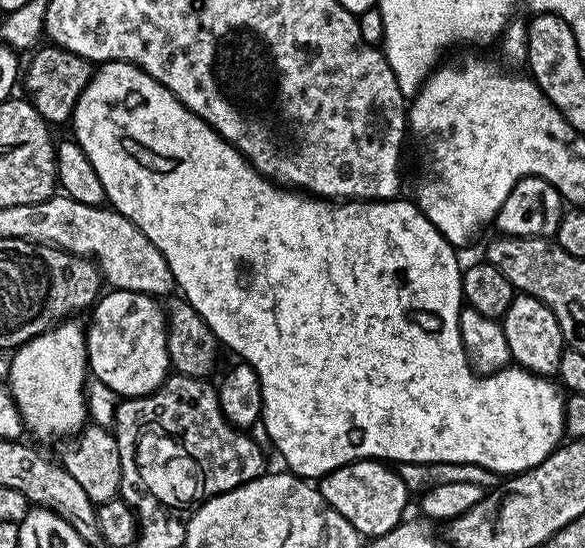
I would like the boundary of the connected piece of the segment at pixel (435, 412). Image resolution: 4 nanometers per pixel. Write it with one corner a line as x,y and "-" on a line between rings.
111,61
101,64
95,70
94,75
90,78
90,84
84,89
84,93
74,110
73,127
73,138
84,149
84,153
88,153
88,161
92,161
96,173
100,173
100,181
106,190
109,206
113,207
115,211
120,212
124,217
132,220
144,233
144,237
148,237
148,241
152,241
152,245
156,245
156,249
160,249
164,253
164,257
174,274
174,282
177,290
193,305
196,313
200,313
200,317
204,317
204,321
212,329
212,333
218,339
219,344
223,348
231,347
238,354
237,358
241,362
256,369
256,373
260,377
260,385
262,386
261,426
263,428
266,426
267,437
278,446
279,453
286,458
286,463
290,466
287,468
293,474
307,481
318,481
321,480
322,476
327,475
329,471
335,471
336,468
344,466
345,463
355,463
357,459
376,459
379,461
394,461
390,459
398,459
397,462
399,464
467,463
468,465
480,465
484,470
494,472
495,476
509,477
540,465
563,442
566,435
566,404
563,392
553,378
545,375
533,375
532,372
525,371
523,367
517,365
508,366
503,371
497,371
491,375
479,375
470,366
469,361
466,360
466,350
458,332
458,315
462,312
464,306
462,298
463,268
461,266
458,267
459,252
436,229
436,225
432,225
432,221
428,221
428,217
418,208
417,202
410,200
409,203
405,197
376,199
373,201
331,201
315,197
309,193
299,193
297,190
287,189
269,179
265,179
227,139
220,137
220,133
213,131
200,116
188,110
173,93
164,85
160,85
147,71
143,71
140,67
135,67
132,63

